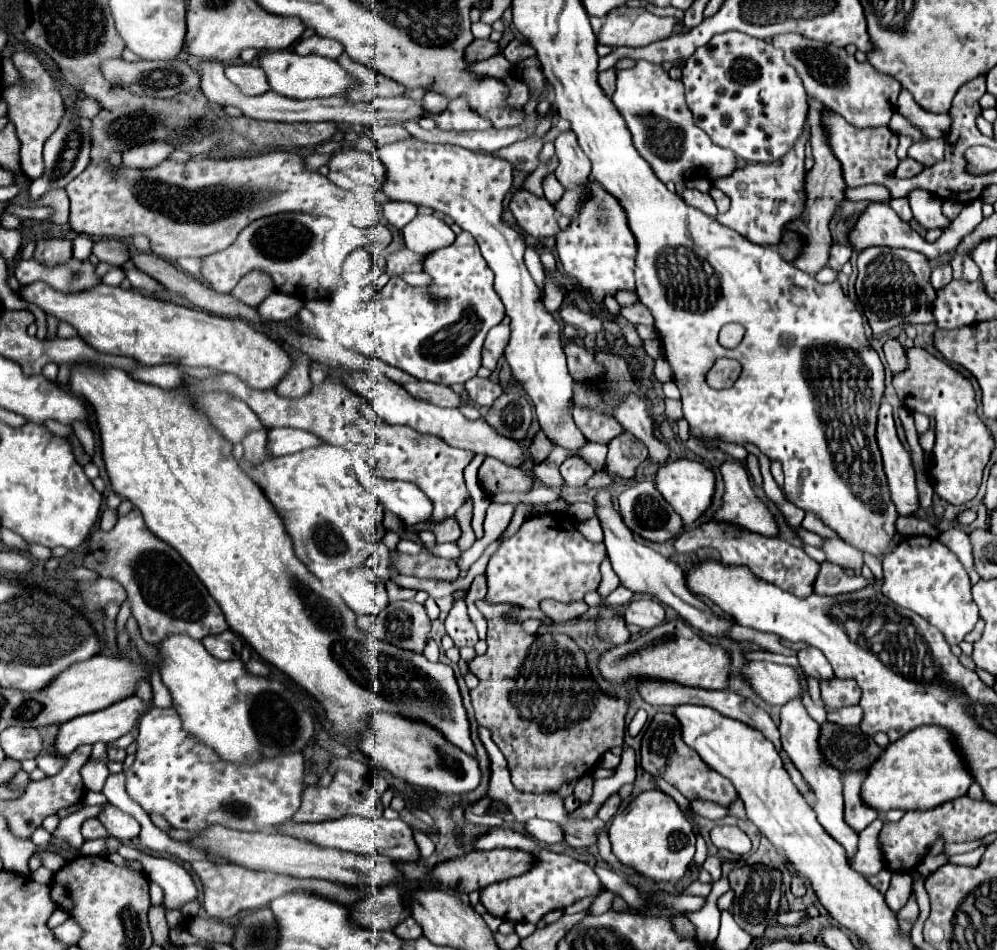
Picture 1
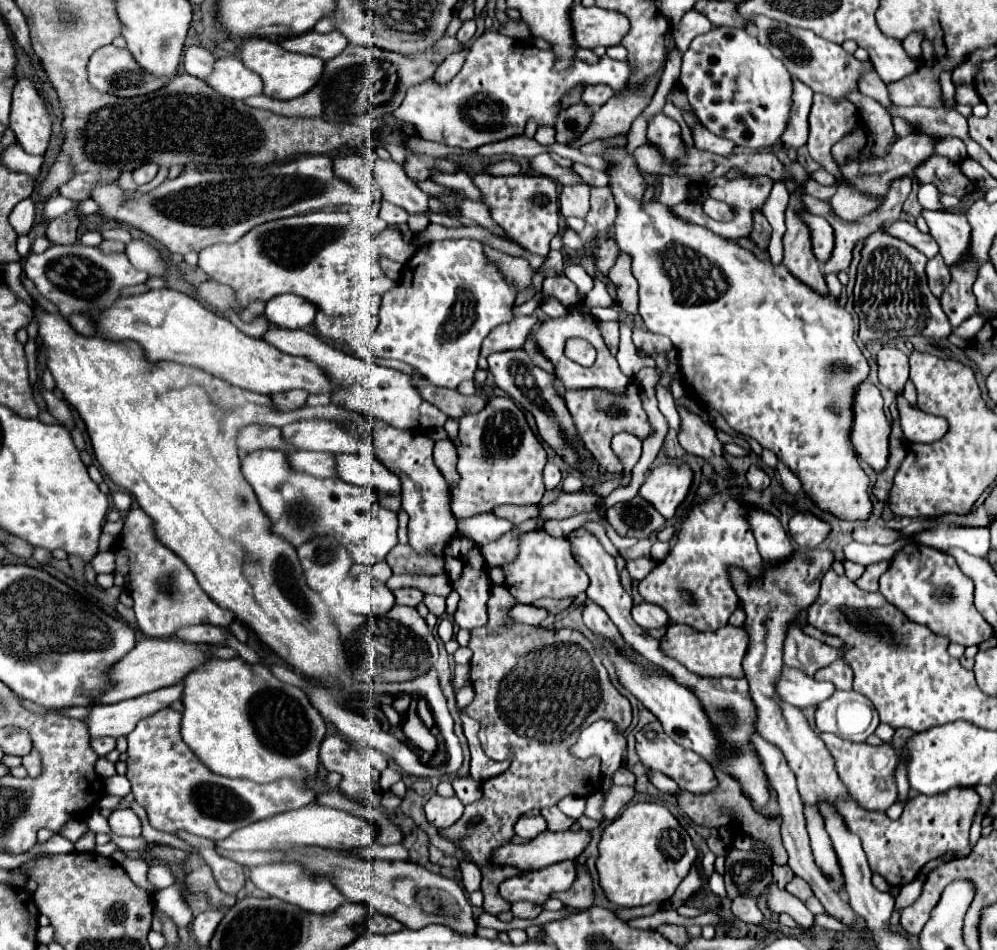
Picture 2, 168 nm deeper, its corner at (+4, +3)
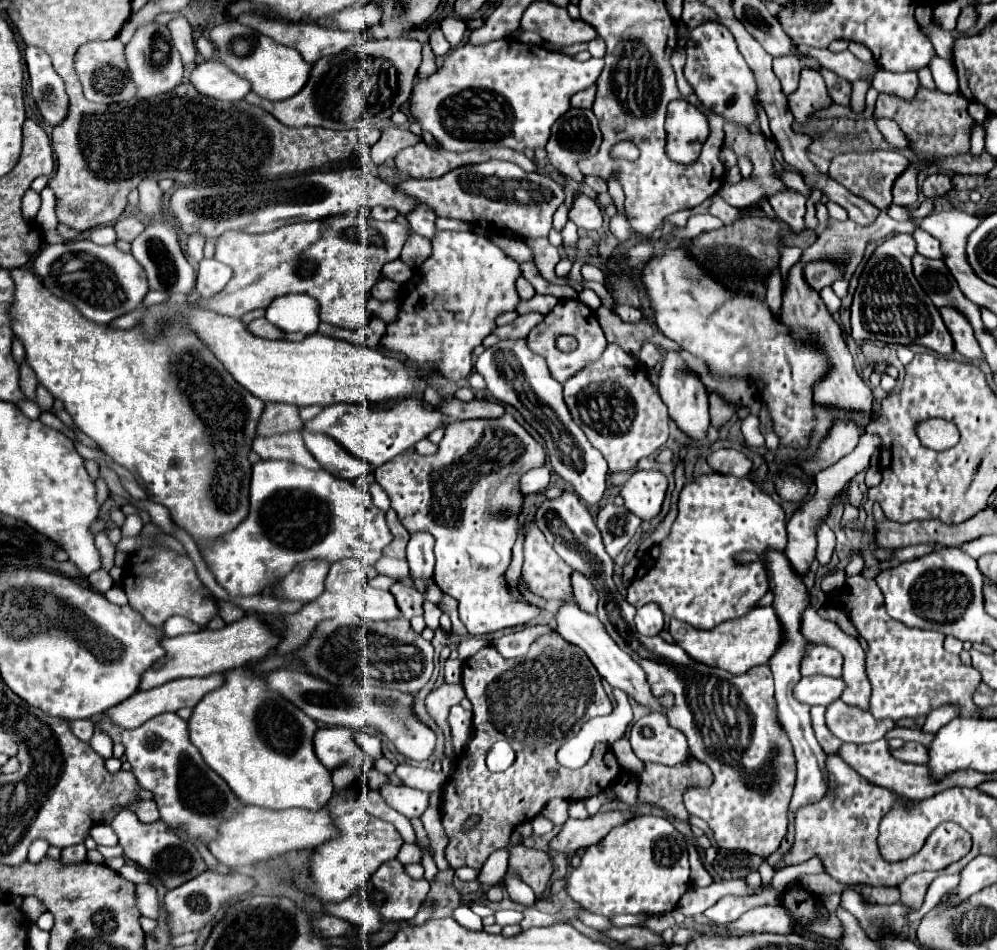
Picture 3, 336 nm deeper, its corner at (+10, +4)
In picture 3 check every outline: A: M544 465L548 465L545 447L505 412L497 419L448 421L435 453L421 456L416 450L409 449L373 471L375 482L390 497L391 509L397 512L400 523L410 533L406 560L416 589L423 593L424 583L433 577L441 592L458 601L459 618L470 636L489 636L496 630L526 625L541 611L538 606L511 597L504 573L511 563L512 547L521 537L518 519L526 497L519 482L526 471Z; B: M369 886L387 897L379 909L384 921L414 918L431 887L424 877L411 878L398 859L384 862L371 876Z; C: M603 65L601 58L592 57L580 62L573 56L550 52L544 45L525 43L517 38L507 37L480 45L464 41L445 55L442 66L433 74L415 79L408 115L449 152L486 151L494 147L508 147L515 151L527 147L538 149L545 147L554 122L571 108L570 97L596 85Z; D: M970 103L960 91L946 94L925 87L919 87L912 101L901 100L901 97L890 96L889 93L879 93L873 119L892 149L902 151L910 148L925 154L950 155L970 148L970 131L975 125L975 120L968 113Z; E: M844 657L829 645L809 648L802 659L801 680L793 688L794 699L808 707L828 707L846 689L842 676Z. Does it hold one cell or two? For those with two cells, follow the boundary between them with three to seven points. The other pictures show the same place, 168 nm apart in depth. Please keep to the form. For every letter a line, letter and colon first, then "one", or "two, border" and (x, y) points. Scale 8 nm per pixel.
A: two, border (410, 533), (426, 530), (433, 537), (433, 576)
B: one
C: one
D: two, border (875, 121), (879, 117), (892, 119), (906, 136), (909, 147)
E: two, border (801, 677), (824, 674), (840, 678)

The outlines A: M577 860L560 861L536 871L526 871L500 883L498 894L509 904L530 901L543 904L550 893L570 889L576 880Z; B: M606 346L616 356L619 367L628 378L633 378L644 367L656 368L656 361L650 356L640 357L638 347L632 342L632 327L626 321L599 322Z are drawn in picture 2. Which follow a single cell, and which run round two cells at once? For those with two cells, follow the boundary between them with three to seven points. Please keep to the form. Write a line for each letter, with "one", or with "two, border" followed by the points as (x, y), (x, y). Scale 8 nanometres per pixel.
A: one
B: two, border (618, 322), (618, 348), (616, 355)

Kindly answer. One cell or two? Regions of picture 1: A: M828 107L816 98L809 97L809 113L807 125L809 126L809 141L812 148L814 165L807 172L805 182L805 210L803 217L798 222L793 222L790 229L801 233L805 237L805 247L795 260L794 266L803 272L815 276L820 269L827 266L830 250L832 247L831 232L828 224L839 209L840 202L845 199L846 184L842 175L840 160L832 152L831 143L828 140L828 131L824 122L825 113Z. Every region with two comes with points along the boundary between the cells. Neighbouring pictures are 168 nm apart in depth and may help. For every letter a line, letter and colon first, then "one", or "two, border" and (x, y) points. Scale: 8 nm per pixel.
A: one

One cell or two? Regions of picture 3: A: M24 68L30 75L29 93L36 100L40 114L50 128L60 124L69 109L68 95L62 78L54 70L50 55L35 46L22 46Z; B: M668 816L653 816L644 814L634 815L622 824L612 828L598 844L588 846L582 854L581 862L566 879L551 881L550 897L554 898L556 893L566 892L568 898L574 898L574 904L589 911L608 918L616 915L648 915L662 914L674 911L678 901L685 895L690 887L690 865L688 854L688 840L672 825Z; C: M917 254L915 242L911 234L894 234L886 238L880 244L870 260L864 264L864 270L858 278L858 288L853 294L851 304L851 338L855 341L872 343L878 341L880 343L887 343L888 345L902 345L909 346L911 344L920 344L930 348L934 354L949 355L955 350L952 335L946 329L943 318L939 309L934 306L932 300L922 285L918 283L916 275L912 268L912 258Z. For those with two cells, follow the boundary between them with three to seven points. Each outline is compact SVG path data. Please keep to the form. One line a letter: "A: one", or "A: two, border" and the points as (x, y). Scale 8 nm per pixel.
A: one
B: one
C: one

